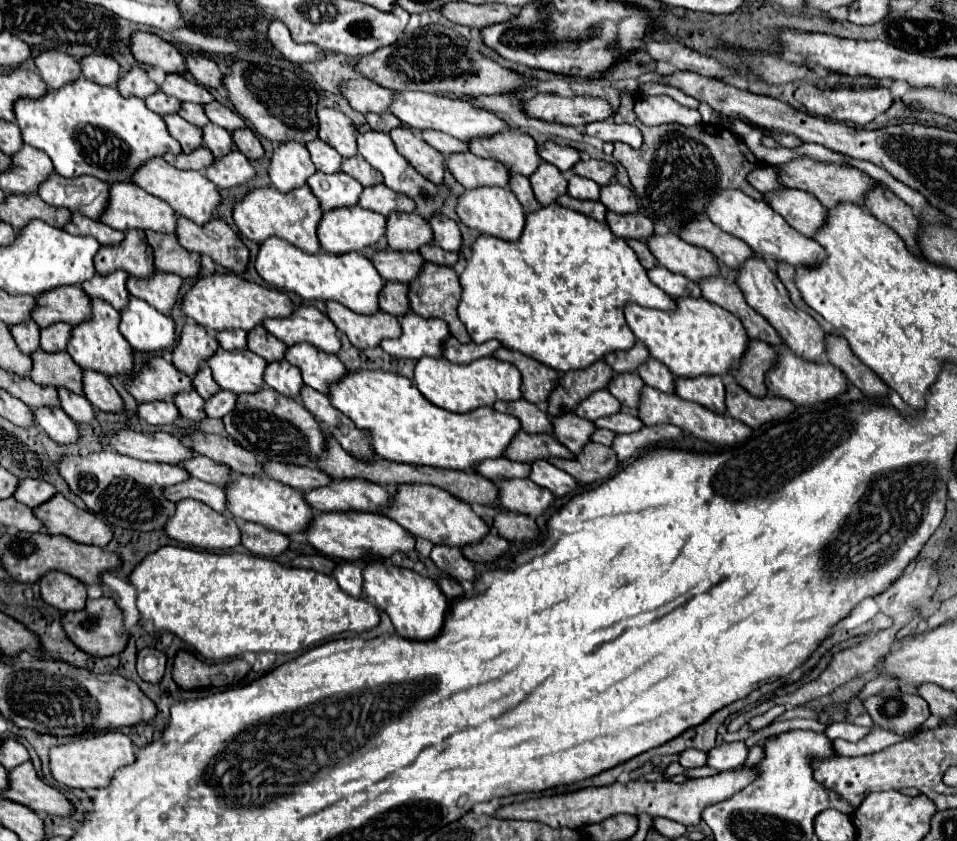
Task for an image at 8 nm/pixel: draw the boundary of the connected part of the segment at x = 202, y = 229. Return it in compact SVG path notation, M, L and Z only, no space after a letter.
M177 216L175 236L185 250L207 254L213 262L231 272L243 272L249 262L249 250L239 234L221 218L211 218L199 226L185 216Z

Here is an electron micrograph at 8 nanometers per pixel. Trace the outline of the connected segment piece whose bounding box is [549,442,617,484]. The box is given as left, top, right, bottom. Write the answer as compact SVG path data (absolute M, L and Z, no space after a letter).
M589 442L583 446L581 454L571 460L563 458L549 458L549 462L567 474L571 474L577 482L595 484L599 480L609 478L617 468L617 456L609 446Z

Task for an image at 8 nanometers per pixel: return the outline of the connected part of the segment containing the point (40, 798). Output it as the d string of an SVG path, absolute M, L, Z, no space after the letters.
M23 762L9 770L9 788L1 792L3 798L31 808L35 814L45 816L71 816L73 804L55 788L41 782L31 762Z

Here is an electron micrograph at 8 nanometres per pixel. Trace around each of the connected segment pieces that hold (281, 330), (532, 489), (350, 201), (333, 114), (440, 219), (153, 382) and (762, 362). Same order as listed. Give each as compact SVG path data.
M299 306L289 318L267 318L263 326L287 346L309 342L329 354L337 354L341 348L335 324L315 306Z
M529 478L501 480L497 482L497 490L497 504L519 514L543 514L553 502L553 494L547 488L533 484Z
M319 170L307 180L307 184L311 186L313 194L319 198L321 208L325 212L343 206L355 206L363 188L355 178L343 172L323 174Z
M319 108L319 138L331 144L341 156L349 158L357 154L355 142L355 124L335 108Z
M435 214L429 218L431 230L433 230L433 240L437 246L457 252L461 246L461 234L459 234L459 226L457 222L445 218L443 214Z
M153 354L137 374L125 380L125 388L137 402L171 400L177 392L191 390L191 378L159 354Z
M749 340L745 354L741 356L741 364L733 370L733 378L753 396L765 396L765 372L775 364L777 352L769 344L761 340Z

